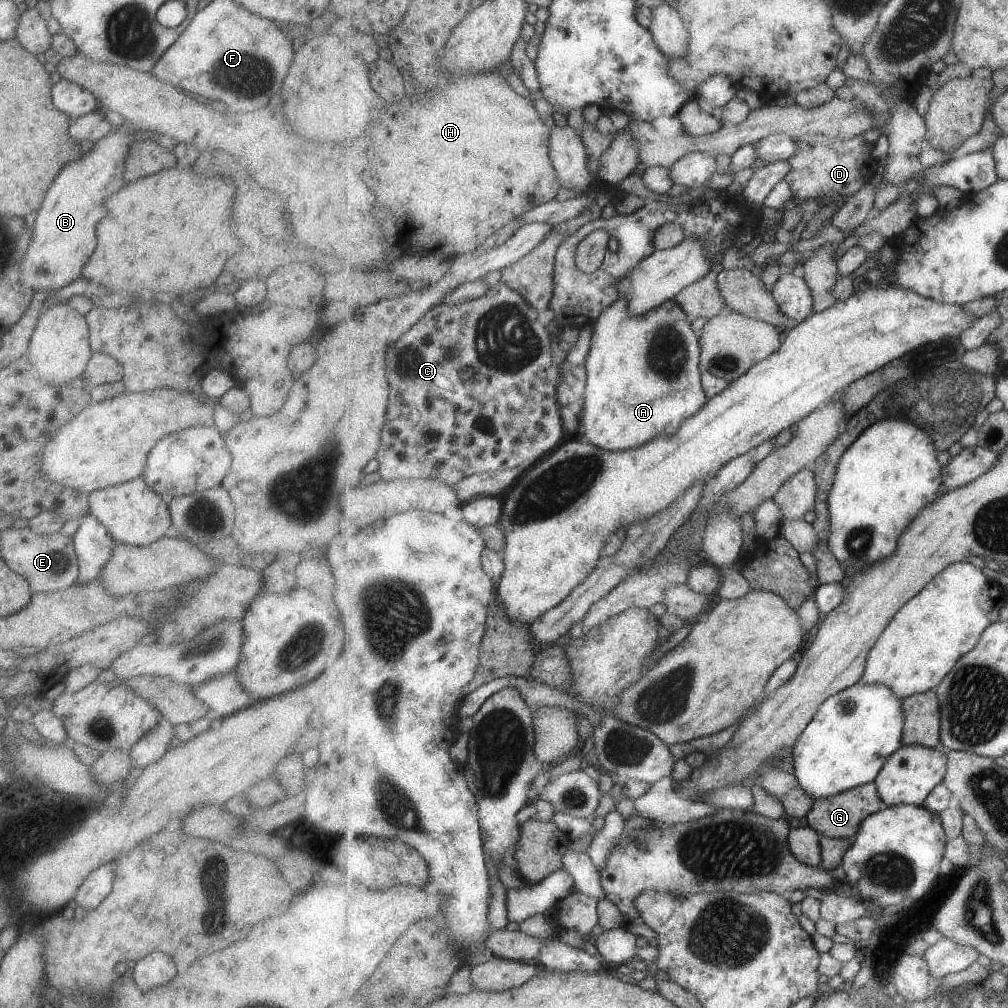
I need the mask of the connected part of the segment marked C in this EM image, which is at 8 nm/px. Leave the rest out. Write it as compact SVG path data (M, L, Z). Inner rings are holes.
M499 282L498 285L487 291L485 296L473 299L463 304L440 304L434 306L425 317L415 326L412 326L400 340L397 340L387 350L387 378L390 382L390 399L385 419L385 426L382 428L382 443L371 470L371 476L379 479L392 481L406 478L437 478L445 484L455 485L468 476L484 472L503 472L517 468L521 464L532 466L540 459L545 459L560 444L565 429L561 420L561 406L557 400L557 384L561 382L561 374L564 371L564 363L558 359L555 353L553 358L545 358L543 344L549 346L549 331L541 328L537 322L537 311L533 305L517 290L509 288L507 284ZM519 328L519 350L509 350L517 340L513 338L513 332Z

